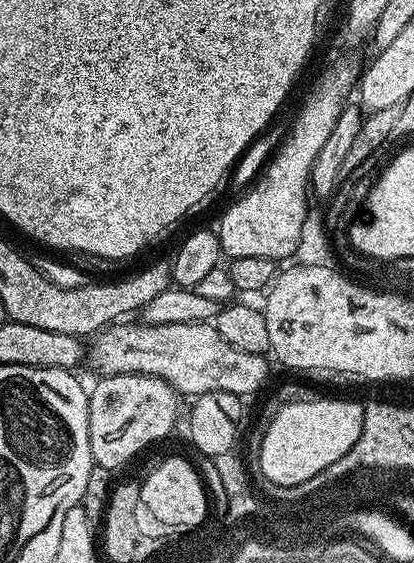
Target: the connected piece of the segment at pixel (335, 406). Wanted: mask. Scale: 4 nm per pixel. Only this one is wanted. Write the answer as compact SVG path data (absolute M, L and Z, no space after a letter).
M309 396L305 401L286 402L281 411L265 426L265 435L261 438L261 451L257 454L257 462L261 465L261 478L271 480L279 485L299 485L318 476L328 466L336 467L337 461L359 440L363 432L364 405L349 398L314 398Z

